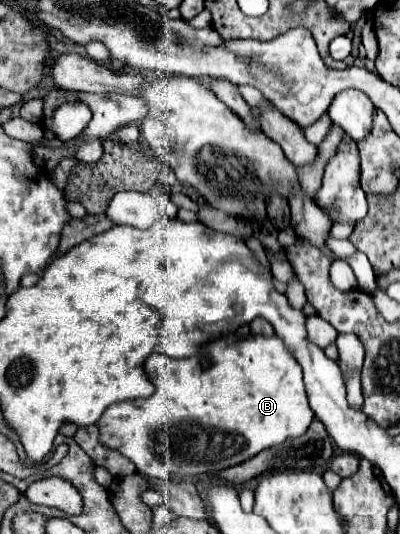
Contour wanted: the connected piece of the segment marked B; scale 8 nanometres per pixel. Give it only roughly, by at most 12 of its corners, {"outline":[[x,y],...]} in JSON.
{"outline":[[277,334],[151,354],[103,444],[141,474],[221,472],[315,418]]}

